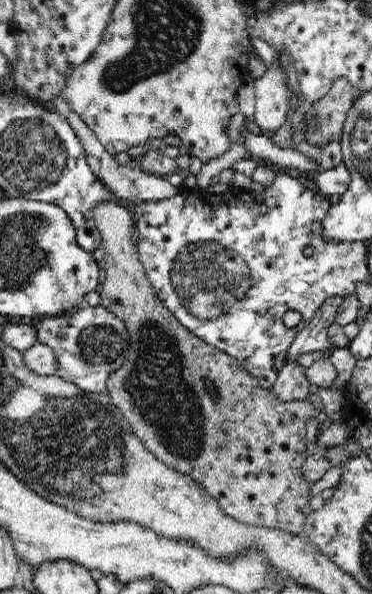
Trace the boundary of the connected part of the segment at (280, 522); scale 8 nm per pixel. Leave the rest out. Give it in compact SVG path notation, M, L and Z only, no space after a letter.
M99 200L91 213L101 232L102 246L107 249L103 283L99 288L100 304L125 324L130 339L123 365L108 375L106 389L110 402L121 410L135 435L157 459L175 471L190 475L208 495L219 500L228 515L235 516L241 523L303 533L304 521L314 510L309 504L312 483L303 475L301 465L307 459L307 443L312 438L312 424L319 411L313 408L309 399L277 401L271 389L259 387L258 379L241 362L205 343L166 309L147 278L133 245L131 210Z

